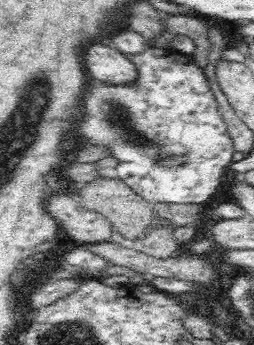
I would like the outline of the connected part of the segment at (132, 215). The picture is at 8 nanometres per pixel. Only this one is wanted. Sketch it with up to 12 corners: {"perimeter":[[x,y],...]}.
{"perimeter":[[118,177],[86,183],[78,198],[135,240],[154,224],[153,203]]}

